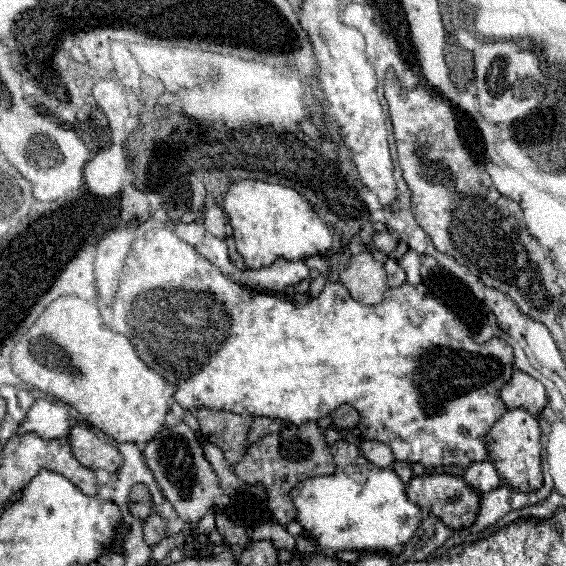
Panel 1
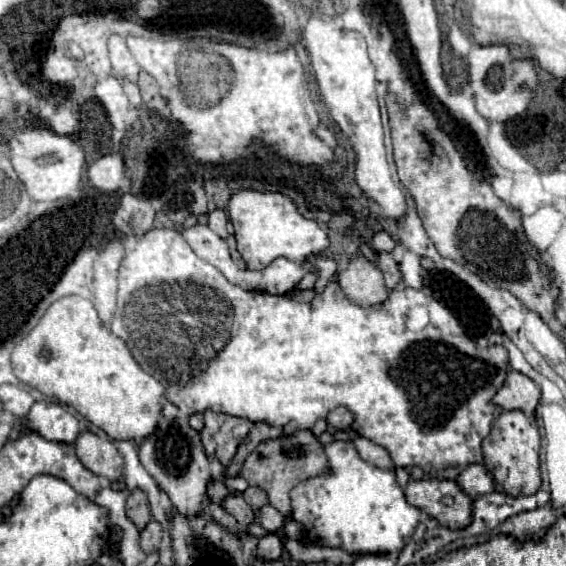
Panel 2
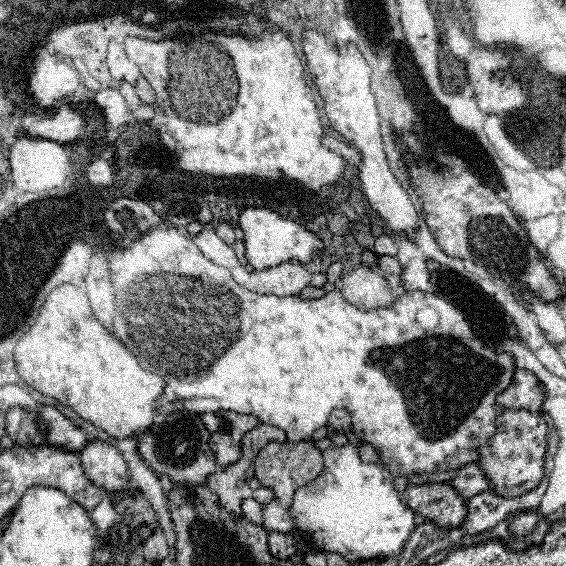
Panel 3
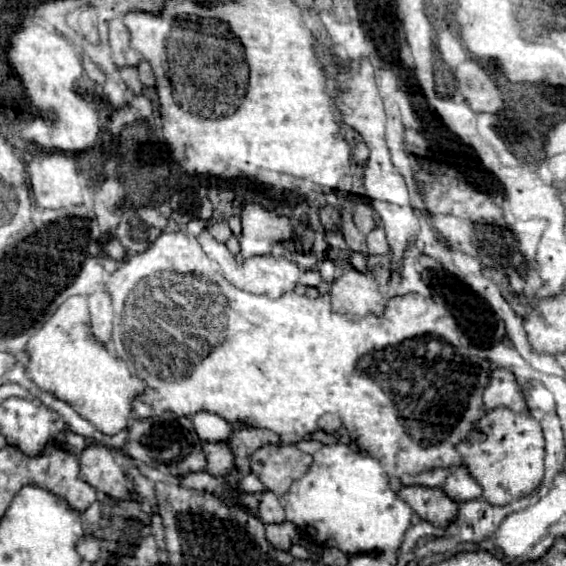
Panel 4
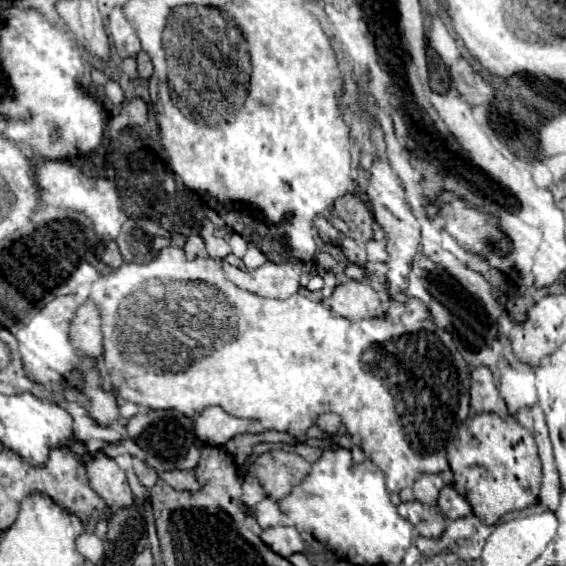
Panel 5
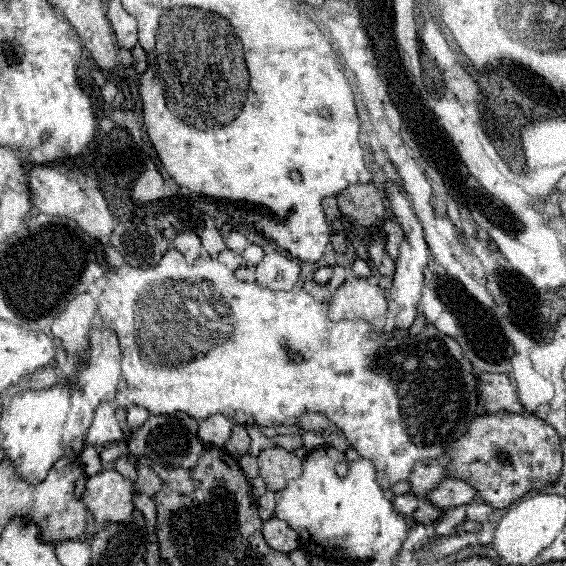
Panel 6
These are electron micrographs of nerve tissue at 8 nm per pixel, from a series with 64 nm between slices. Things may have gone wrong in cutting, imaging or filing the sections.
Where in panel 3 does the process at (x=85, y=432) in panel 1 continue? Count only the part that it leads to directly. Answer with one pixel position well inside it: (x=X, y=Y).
(x=101, y=461)

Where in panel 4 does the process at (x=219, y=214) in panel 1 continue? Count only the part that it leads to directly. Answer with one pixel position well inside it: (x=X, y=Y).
(x=221, y=229)

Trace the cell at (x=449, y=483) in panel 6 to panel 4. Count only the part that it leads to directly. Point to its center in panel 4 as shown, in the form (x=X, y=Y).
(x=461, y=487)

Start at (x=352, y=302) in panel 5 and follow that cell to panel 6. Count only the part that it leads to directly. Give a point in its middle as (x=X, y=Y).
(x=357, y=299)

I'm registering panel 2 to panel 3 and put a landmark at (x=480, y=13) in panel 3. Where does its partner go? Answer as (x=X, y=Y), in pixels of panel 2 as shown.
(x=475, y=15)

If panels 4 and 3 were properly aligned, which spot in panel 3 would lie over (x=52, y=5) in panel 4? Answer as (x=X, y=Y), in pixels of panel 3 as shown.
(x=52, y=24)

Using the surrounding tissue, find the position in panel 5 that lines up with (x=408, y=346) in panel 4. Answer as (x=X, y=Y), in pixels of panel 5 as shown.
(x=406, y=340)

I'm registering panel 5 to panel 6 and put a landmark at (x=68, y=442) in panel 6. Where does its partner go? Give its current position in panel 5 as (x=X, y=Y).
(x=58, y=437)

